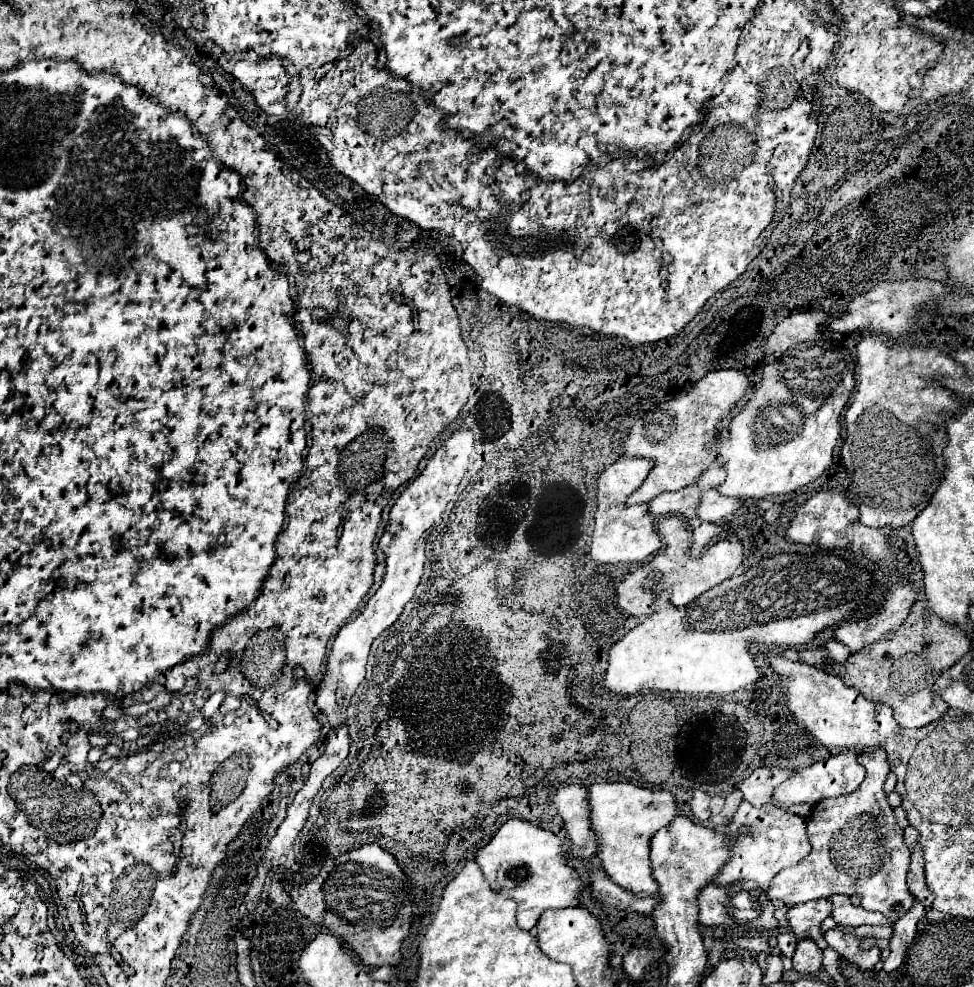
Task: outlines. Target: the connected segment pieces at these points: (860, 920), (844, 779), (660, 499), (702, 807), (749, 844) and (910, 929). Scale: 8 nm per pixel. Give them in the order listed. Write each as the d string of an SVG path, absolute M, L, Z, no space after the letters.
M832 895L832 917L844 927L860 927L860 925L888 925L888 919L880 913L870 913L864 907L854 907L848 895Z
M848 751L848 753L838 753L826 761L818 761L802 771L798 771L792 779L784 781L780 785L780 789L776 789L776 797L772 797L772 803L784 803L784 805L794 805L794 803L818 803L826 797L834 797L834 795L844 795L844 793L852 793L860 787L860 783L864 781L866 769L858 763L858 753L856 751Z
M694 485L686 487L686 489L680 489L680 491L674 491L674 493L664 493L664 495L658 495L656 499L652 499L648 503L652 515L656 517L662 517L662 515L678 515L678 517L684 517L684 519L690 519L690 523L696 527L696 535L698 539L702 539L704 543L708 539L712 539L714 535L718 535L718 529L712 527L712 525L704 525L698 515L696 515L696 509L700 505L700 497L702 497L702 491Z
M694 791L690 809L698 821L708 821L710 819L710 795L706 795L704 791Z
M742 801L742 805L738 807L734 819L728 825L728 833L734 839L734 855L722 867L722 871L718 873L718 877L714 879L720 885L728 885L728 883L734 883L734 881L740 881L740 879L752 879L762 889L768 889L772 877L778 871L782 871L788 865L796 865L798 861L802 861L810 853L810 841L808 841L808 835L806 835L806 819L800 817L800 815L788 813L788 811L784 811L784 809L780 809L780 807L772 805L772 803L768 803L764 807L754 807L748 801Z
M920 901L914 903L912 911L908 911L904 917L900 917L894 923L894 937L890 939L890 957L884 961L884 971L894 971L902 965L906 949L912 945L916 935L918 921L924 919L924 907L920 907Z

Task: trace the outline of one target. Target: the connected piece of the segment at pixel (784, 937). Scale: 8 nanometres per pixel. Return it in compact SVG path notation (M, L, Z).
M782 933L778 935L778 947L784 957L792 957L796 951L796 937L792 933Z

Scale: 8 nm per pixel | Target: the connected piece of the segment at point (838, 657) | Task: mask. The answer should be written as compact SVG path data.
M834 639L826 641L826 643L824 643L824 647L828 649L828 654L836 663L844 663L846 659L848 659L848 655L850 655L848 647L844 647L842 643L838 643L838 641L834 641Z

